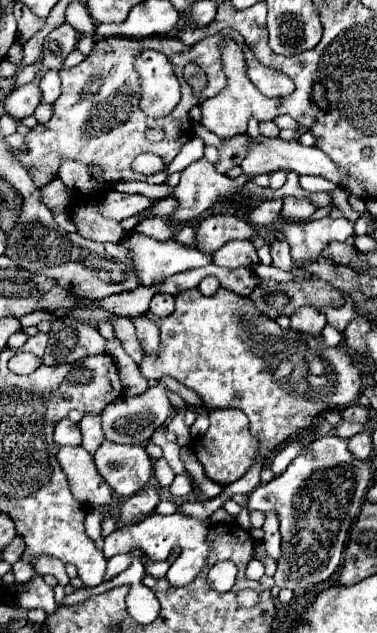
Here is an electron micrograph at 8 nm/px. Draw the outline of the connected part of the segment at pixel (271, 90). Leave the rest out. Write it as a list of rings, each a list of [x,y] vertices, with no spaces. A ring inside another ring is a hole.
[[[231,28],[227,32],[207,36],[205,40],[197,42],[197,48],[189,48],[177,38],[133,40],[133,38],[109,36],[109,38],[103,38],[101,42],[97,42],[93,46],[91,54],[81,64],[77,64],[75,68],[59,72],[61,96],[53,102],[53,116],[47,124],[37,124],[25,136],[25,146],[21,150],[17,150],[17,158],[29,170],[31,178],[35,180],[35,184],[39,188],[57,176],[57,170],[59,170],[59,164],[63,158],[79,160],[85,166],[91,162],[101,166],[103,178],[107,182],[117,182],[117,180],[145,180],[151,184],[163,182],[167,178],[165,172],[143,176],[131,168],[131,162],[141,152],[151,152],[151,154],[161,156],[163,164],[167,166],[179,154],[181,146],[195,136],[193,124],[189,120],[189,110],[207,98],[219,94],[225,88],[225,74],[223,74],[223,64],[221,64],[221,40],[225,36],[229,36],[231,40],[235,40],[243,48],[245,58],[249,60],[247,74],[249,74],[251,82],[259,88],[261,94],[265,94],[269,98],[283,98],[295,90],[295,84],[287,74],[277,72],[277,70],[257,62],[253,52],[243,42],[243,36]],[[143,50],[163,52],[169,58],[169,62],[173,64],[173,72],[181,84],[181,100],[173,108],[173,112],[165,118],[149,118],[139,110],[141,108],[139,106],[141,84],[139,84],[139,74],[135,72],[135,58]],[[189,62],[197,62],[207,72],[208,76],[206,88],[197,96],[191,92],[191,86],[185,84],[183,74],[181,74],[185,64],[189,64]],[[209,76],[211,76],[211,81],[209,81]],[[151,128],[163,130],[165,138],[161,142],[149,142],[147,130],[151,130]]]

